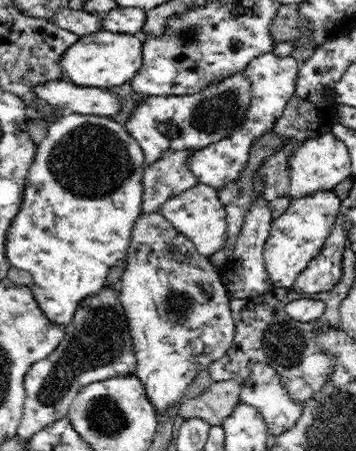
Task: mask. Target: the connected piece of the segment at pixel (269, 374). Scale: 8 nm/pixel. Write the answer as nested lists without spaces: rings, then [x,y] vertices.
[[[262,361],[252,365],[251,373],[241,385],[239,400],[256,407],[266,421],[268,434],[279,435],[300,419],[303,402],[292,400],[284,389],[280,375]]]

